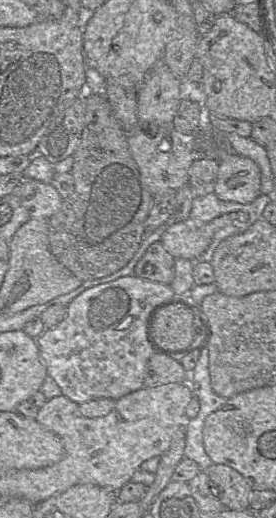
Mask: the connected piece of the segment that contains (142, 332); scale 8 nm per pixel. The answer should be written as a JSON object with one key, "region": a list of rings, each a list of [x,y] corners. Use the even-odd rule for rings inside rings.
{"region":[[[137,277],[119,278],[95,286],[69,305],[66,318],[53,328],[46,328],[35,340],[45,374],[54,380],[64,398],[74,404],[98,399],[120,399],[146,387],[147,369],[155,355],[149,336],[149,322],[154,312],[176,297],[172,286],[159,286]]]}

